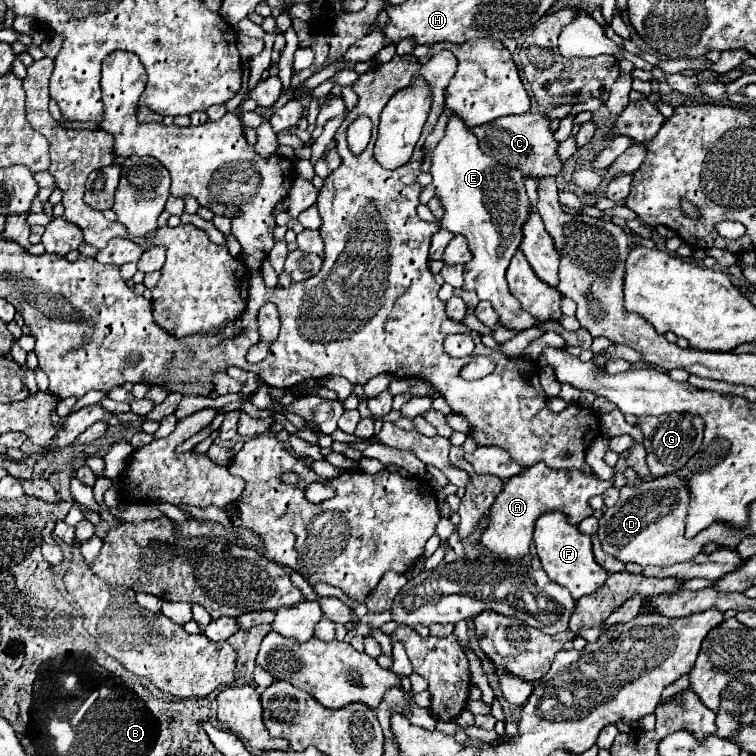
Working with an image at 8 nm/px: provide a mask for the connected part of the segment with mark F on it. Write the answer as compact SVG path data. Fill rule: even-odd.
M546 512L544 516L540 516L536 520L534 546L536 546L536 554L542 562L542 568L546 570L548 578L552 582L568 588L570 594L574 596L574 600L596 592L608 578L608 572L602 566L598 566L598 562L594 560L590 536L580 534L578 528L568 524L566 516L560 512Z

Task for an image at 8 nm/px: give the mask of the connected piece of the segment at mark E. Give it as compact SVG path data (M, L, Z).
M448 112L444 138L432 150L430 160L436 198L440 198L444 208L440 226L454 234L466 236L474 254L474 258L464 266L464 284L460 290L476 292L480 300L492 302L500 316L500 324L510 330L526 330L536 326L538 320L520 308L520 302L510 294L504 278L510 258L520 246L522 224L530 212L530 202L520 170L508 168L488 158L480 150L474 132L464 124L462 118L454 116L454 112Z

